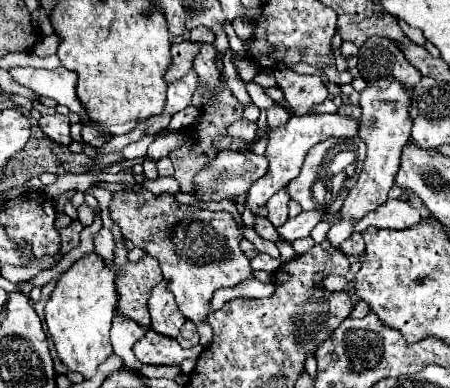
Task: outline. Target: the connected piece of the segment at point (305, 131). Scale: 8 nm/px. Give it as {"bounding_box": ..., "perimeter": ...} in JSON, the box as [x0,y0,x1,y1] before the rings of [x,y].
{"bounding_box":[246,114,358,216],"perimeter":[[[304,114],[302,118],[292,116],[292,118],[286,122],[286,126],[280,126],[278,130],[268,130],[266,158],[268,158],[270,166],[268,166],[266,176],[262,176],[260,180],[256,180],[256,182],[252,184],[252,188],[248,190],[248,194],[246,194],[246,208],[248,208],[254,216],[258,216],[258,208],[266,206],[266,202],[268,202],[278,190],[282,190],[284,186],[288,186],[290,180],[300,174],[304,156],[306,156],[306,152],[308,152],[314,144],[318,144],[318,142],[322,142],[322,140],[326,140],[326,138],[330,138],[330,136],[350,138],[350,136],[354,136],[354,134],[358,132],[356,128],[358,128],[358,122],[354,122],[352,118],[344,118],[344,116],[340,116],[340,114]]]}

